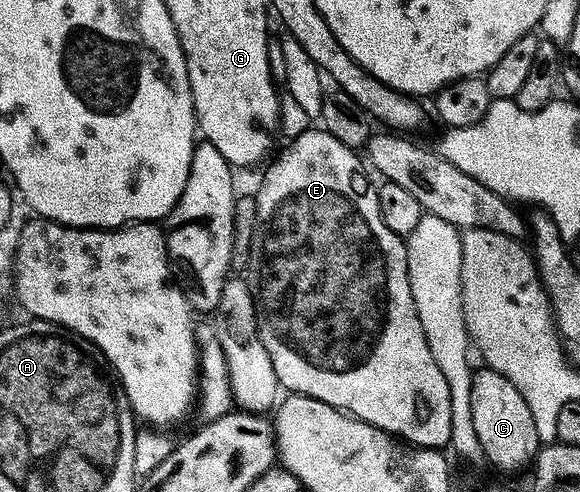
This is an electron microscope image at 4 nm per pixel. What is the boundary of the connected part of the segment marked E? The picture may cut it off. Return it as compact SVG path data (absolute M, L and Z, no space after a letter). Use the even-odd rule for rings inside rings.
M323 128L308 129L304 135L291 139L287 145L288 151L265 172L264 183L258 192L262 223L262 261L258 266L260 331L264 337L266 352L270 352L270 360L274 360L274 372L280 386L289 395L322 400L322 404L330 404L335 410L343 410L345 414L360 418L366 424L384 430L405 443L419 446L422 450L447 451L452 445L450 387L446 384L446 376L442 376L442 368L438 368L438 360L434 360L434 352L430 352L430 344L414 302L405 239L390 232L390 228L386 228L386 220L382 220L382 208L378 204L379 189L375 185L372 187L372 182L368 179L369 171L361 155L339 143Z

